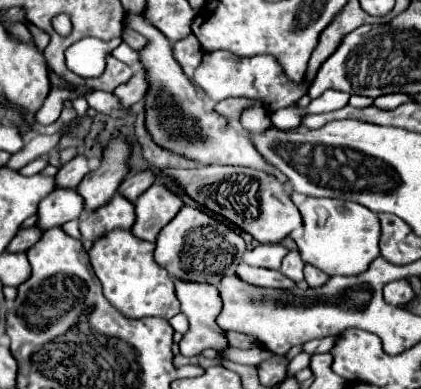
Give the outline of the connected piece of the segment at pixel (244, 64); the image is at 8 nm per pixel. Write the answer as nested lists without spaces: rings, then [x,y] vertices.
[[[228,50],[206,52],[202,66],[194,70],[194,80],[214,102],[220,102],[226,98],[250,98],[250,100],[262,102],[268,112],[292,106],[296,100],[300,100],[308,92],[308,82],[288,80],[280,62],[270,54],[242,58]]]

